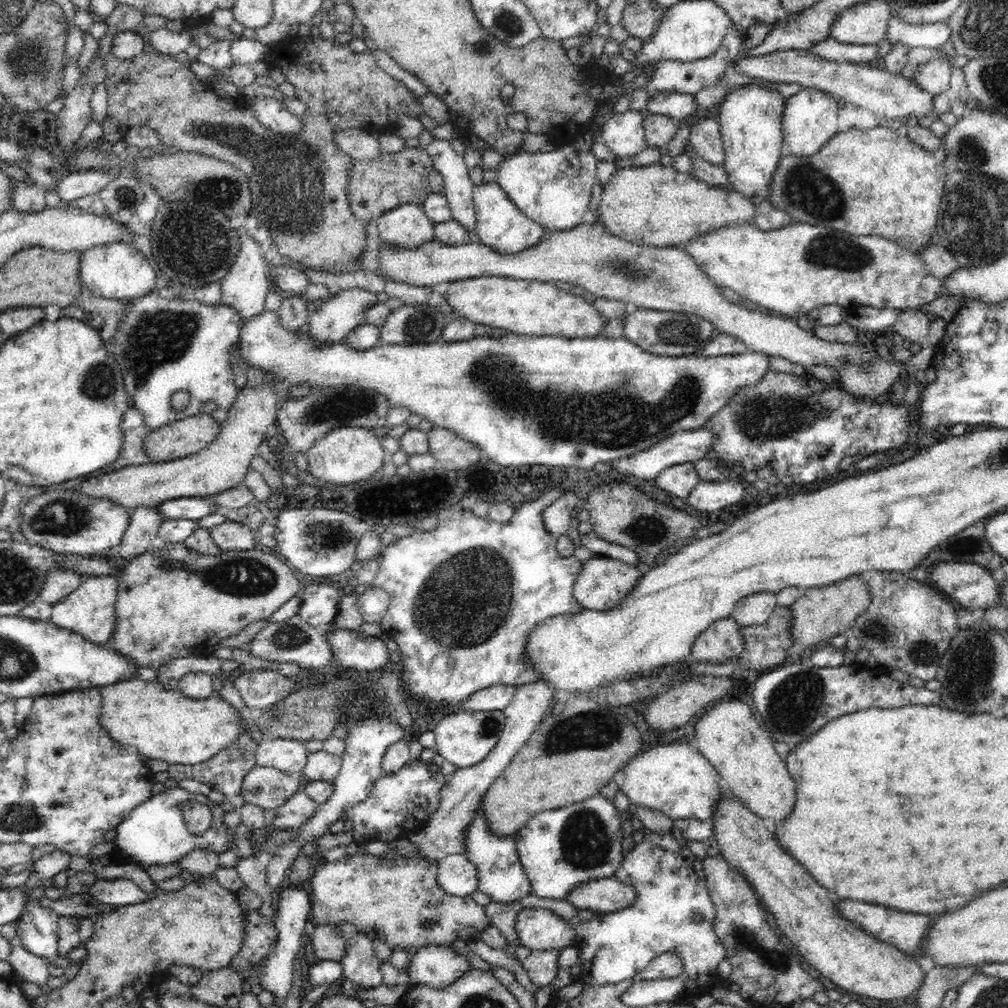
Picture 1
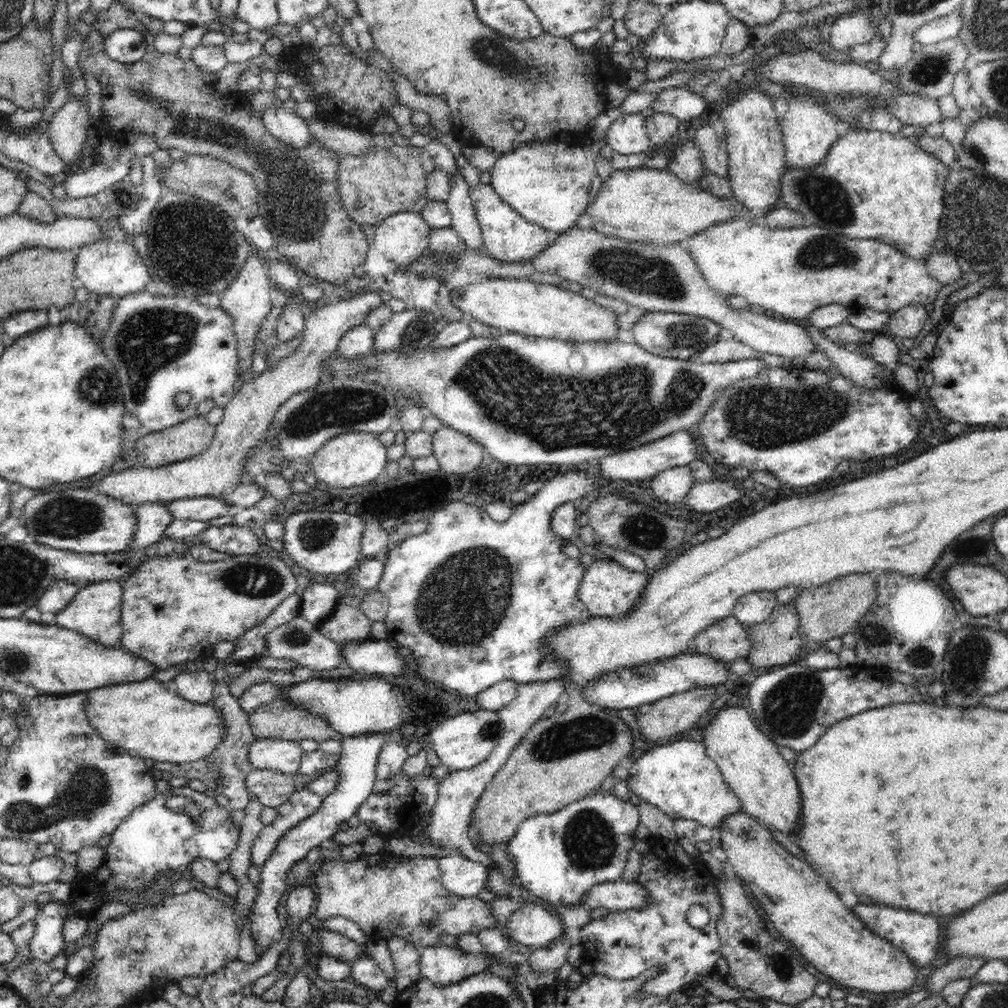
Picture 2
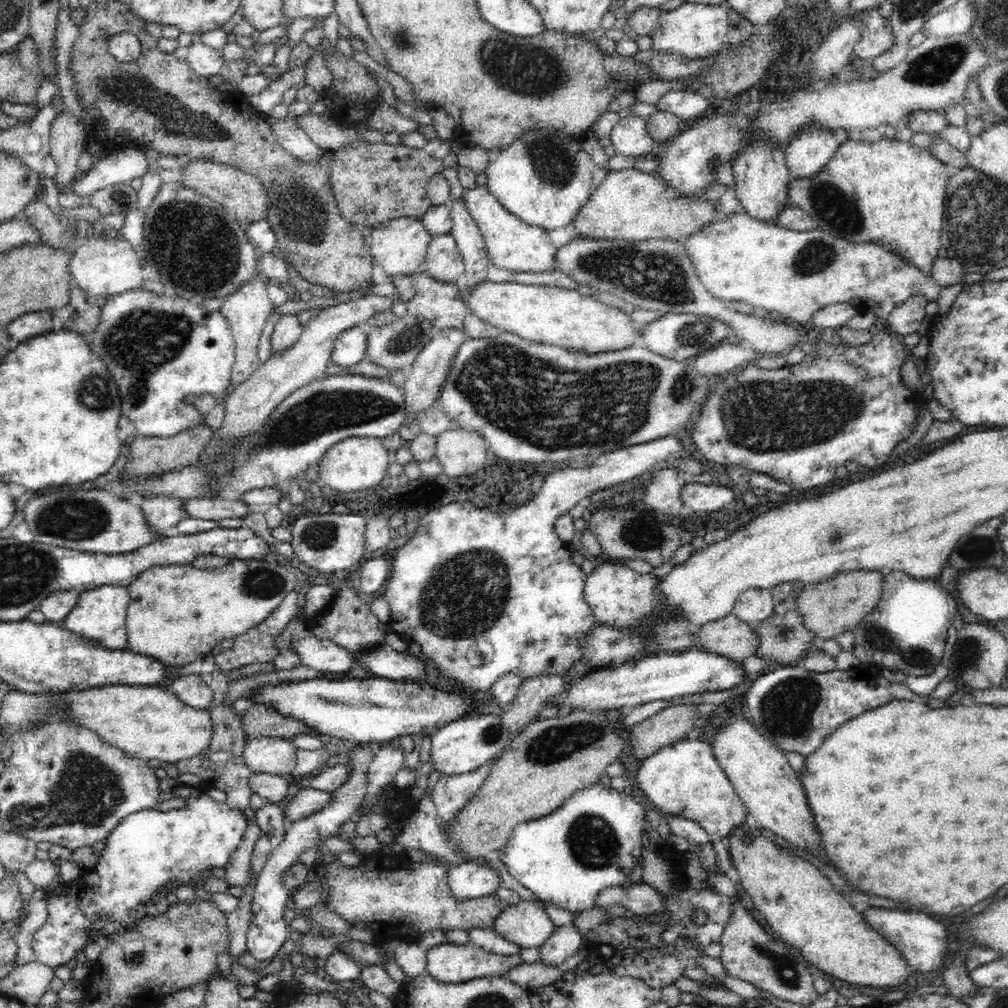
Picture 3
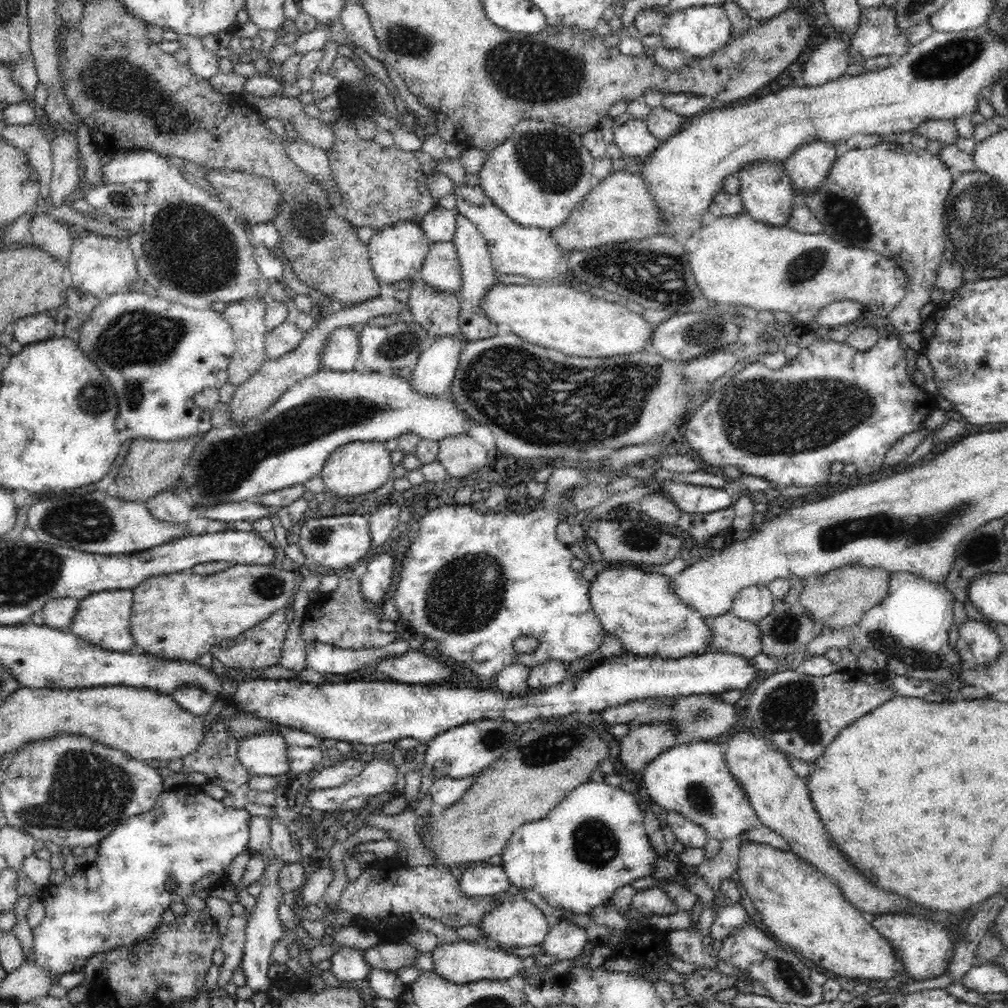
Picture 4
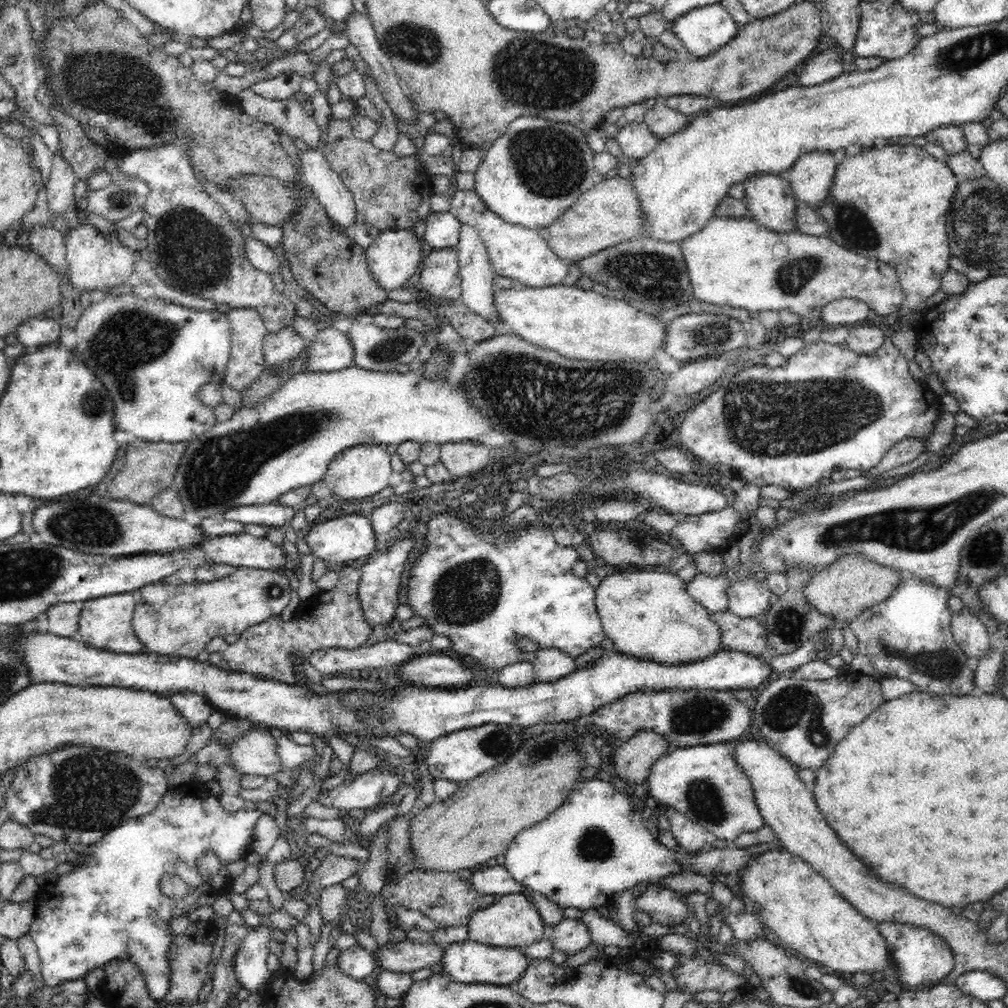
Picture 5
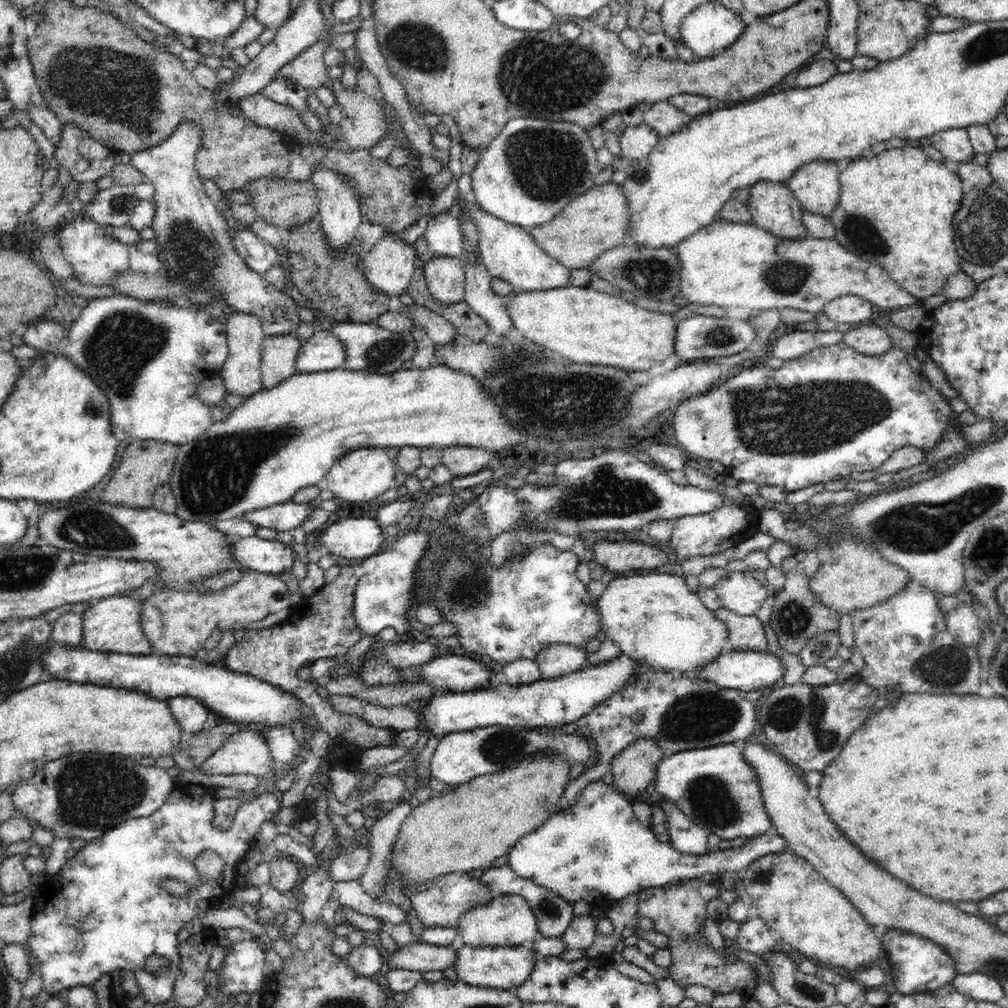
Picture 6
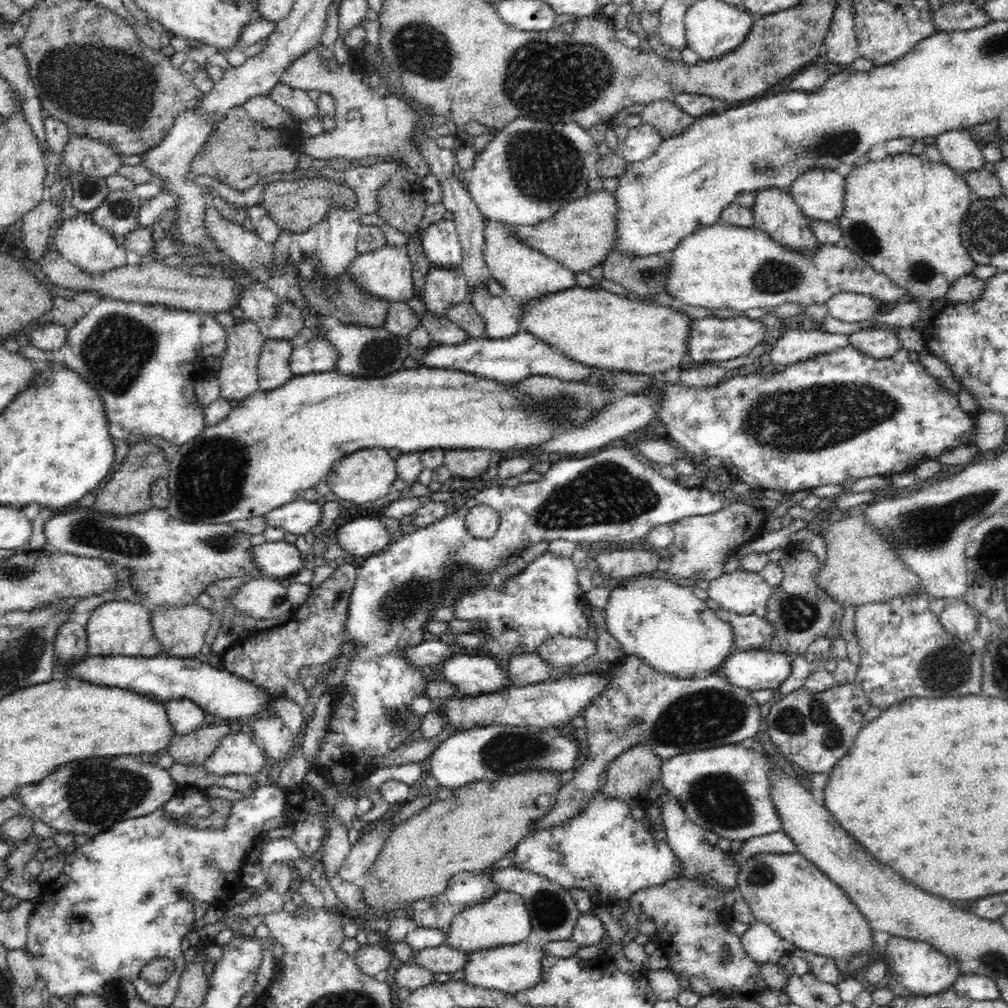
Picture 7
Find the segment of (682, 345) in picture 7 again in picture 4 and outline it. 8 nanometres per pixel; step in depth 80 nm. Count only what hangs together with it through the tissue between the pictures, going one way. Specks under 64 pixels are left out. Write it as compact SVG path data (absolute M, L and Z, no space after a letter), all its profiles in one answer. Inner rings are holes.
M553 282L493 284L483 296L481 312L494 324L508 324L511 332L526 342L556 348L568 356L606 358L644 351L653 331L650 323L625 301L613 303Z

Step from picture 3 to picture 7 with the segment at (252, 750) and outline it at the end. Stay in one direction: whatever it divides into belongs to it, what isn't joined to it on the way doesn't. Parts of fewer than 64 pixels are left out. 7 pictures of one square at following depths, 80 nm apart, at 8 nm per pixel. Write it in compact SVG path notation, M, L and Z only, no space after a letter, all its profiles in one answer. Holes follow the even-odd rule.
M242 731L229 732L203 765L208 772L220 776L256 776L266 768L266 754L250 734Z

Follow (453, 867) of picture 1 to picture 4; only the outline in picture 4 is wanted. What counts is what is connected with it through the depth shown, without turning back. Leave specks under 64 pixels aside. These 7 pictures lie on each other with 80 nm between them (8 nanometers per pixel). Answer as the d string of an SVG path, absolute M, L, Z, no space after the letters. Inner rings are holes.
M474 864L457 877L458 888L470 897L495 896L508 890L511 882L502 865Z

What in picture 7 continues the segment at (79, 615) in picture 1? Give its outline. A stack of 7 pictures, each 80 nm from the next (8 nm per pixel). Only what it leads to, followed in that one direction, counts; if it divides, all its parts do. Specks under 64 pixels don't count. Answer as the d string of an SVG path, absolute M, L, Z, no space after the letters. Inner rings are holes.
M126 598L107 601L94 609L85 627L87 630L86 656L112 655L155 657L164 654L156 636L153 636L152 616L149 608Z

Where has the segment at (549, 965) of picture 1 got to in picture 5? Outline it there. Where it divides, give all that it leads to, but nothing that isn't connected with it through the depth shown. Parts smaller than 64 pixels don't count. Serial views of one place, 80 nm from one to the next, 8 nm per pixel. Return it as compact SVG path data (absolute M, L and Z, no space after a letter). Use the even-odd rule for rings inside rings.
M566 918L562 920L558 928L553 929L550 942L554 945L554 951L564 952L568 957L584 951L592 944L592 936L580 919Z

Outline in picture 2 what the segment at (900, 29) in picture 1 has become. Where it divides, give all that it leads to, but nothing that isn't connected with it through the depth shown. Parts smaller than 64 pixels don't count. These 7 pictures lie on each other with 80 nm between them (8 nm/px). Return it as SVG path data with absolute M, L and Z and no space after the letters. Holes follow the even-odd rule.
M960 10L952 12L944 17L930 20L928 24L921 26L913 34L913 41L924 44L936 44L942 40L948 40L949 37L957 36L962 28L963 22L960 17Z

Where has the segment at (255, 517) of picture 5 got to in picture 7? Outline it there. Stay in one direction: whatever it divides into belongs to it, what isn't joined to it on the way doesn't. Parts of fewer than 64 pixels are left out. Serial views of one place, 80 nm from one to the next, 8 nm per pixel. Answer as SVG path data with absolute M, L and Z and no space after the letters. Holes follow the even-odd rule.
M298 499L280 508L275 508L263 517L267 526L280 528L284 532L299 536L316 528L315 526L322 517L322 511L318 504Z

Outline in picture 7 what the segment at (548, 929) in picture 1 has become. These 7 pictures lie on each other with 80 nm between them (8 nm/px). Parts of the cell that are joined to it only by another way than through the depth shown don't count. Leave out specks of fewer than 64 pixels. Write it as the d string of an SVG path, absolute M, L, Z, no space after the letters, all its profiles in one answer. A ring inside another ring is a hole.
M499 889L488 901L462 910L451 921L444 936L444 947L456 948L458 951L488 950L494 947L519 944L531 934L531 915L525 901L514 892Z

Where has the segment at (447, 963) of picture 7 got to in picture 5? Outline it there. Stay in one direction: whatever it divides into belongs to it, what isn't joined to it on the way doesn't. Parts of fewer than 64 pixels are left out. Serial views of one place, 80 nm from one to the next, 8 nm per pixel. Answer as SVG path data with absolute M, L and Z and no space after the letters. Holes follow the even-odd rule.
M411 940L389 944L374 951L376 965L391 972L413 973L440 965L444 958L445 946L414 943Z

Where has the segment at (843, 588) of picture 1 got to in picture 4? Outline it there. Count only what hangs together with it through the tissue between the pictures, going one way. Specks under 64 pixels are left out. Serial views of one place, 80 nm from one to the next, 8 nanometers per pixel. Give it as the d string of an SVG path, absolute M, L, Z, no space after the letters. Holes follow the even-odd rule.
M840 566L824 576L811 578L801 592L799 603L814 622L828 628L847 629L860 622L865 612L887 595L892 572L867 566Z

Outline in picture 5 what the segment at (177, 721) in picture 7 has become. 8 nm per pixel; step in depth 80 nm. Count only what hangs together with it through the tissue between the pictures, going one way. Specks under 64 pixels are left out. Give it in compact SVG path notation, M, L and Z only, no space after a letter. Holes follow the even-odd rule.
M194 691L178 693L172 696L170 700L179 716L183 718L183 722L186 722L190 728L200 726L214 710L206 699Z

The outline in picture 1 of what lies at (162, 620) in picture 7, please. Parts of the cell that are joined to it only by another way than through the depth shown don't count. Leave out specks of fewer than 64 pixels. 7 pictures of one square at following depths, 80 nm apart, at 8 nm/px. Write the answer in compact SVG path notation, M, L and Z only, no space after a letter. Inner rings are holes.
M184 542L166 544L159 550L146 550L117 572L116 624L107 647L140 667L159 669L169 660L196 655L208 657L222 638L244 630L248 624L268 619L282 604L300 592L300 580L292 568L274 551L257 547L244 551L205 556Z

